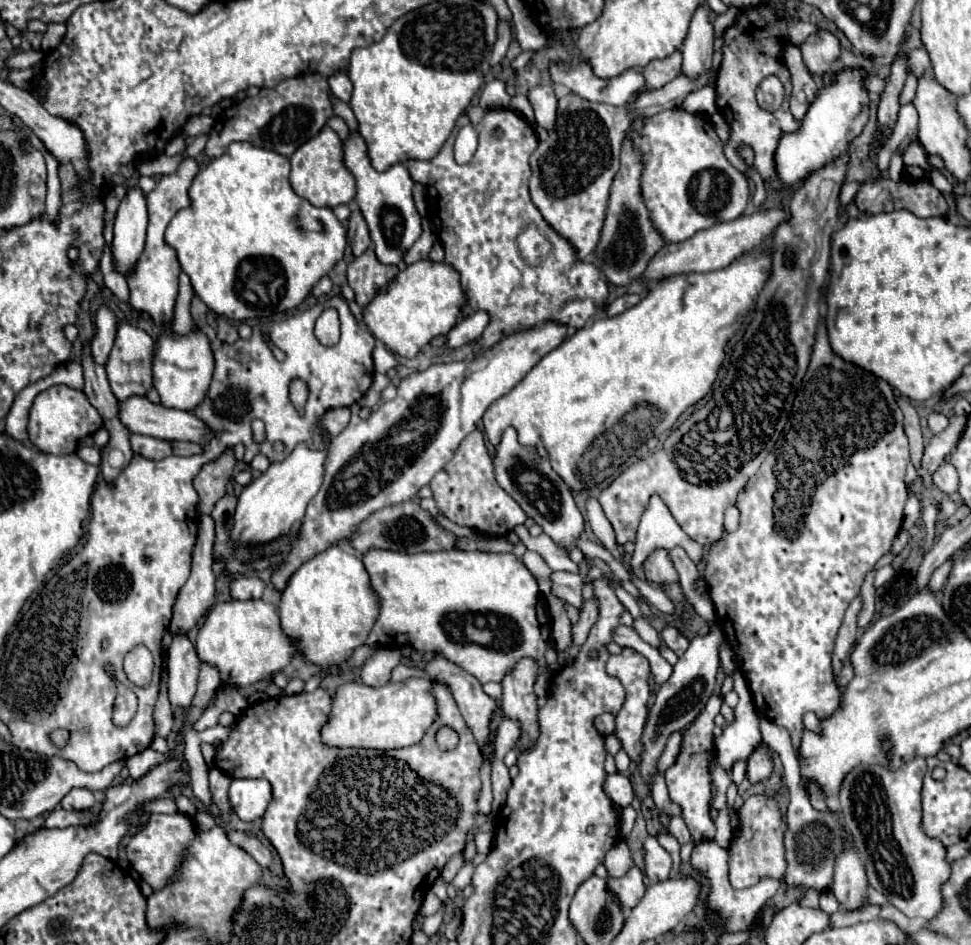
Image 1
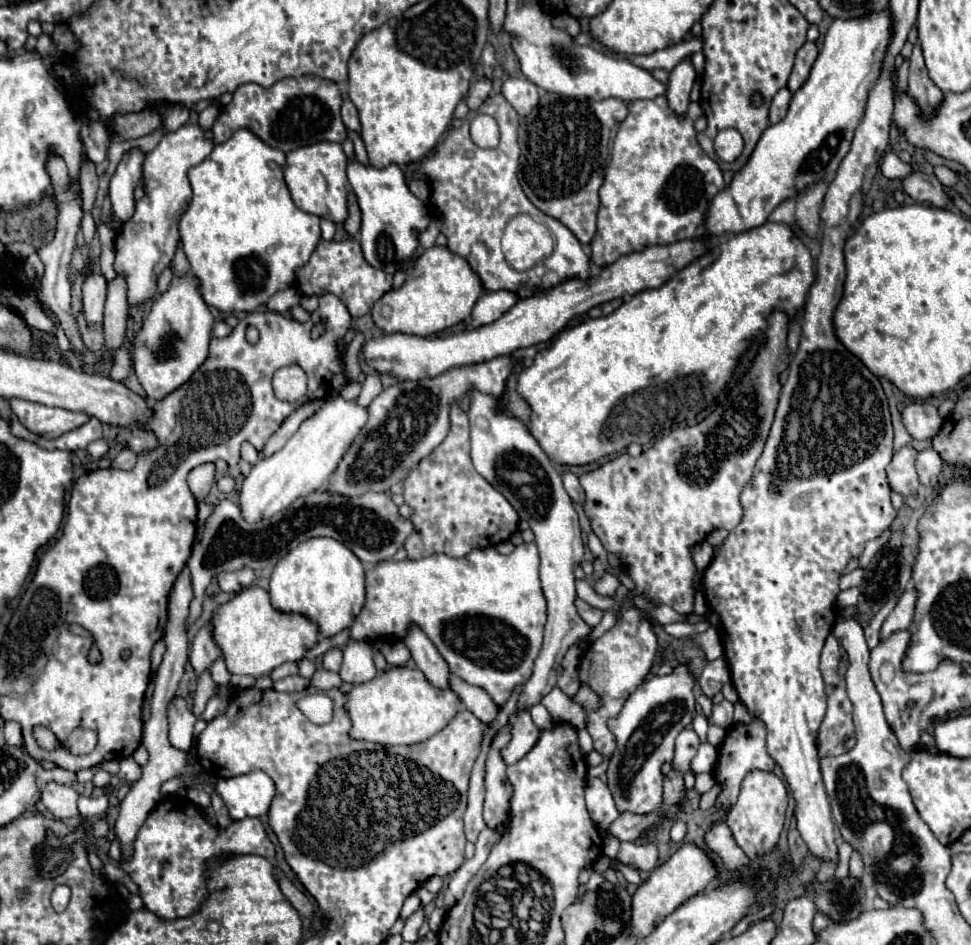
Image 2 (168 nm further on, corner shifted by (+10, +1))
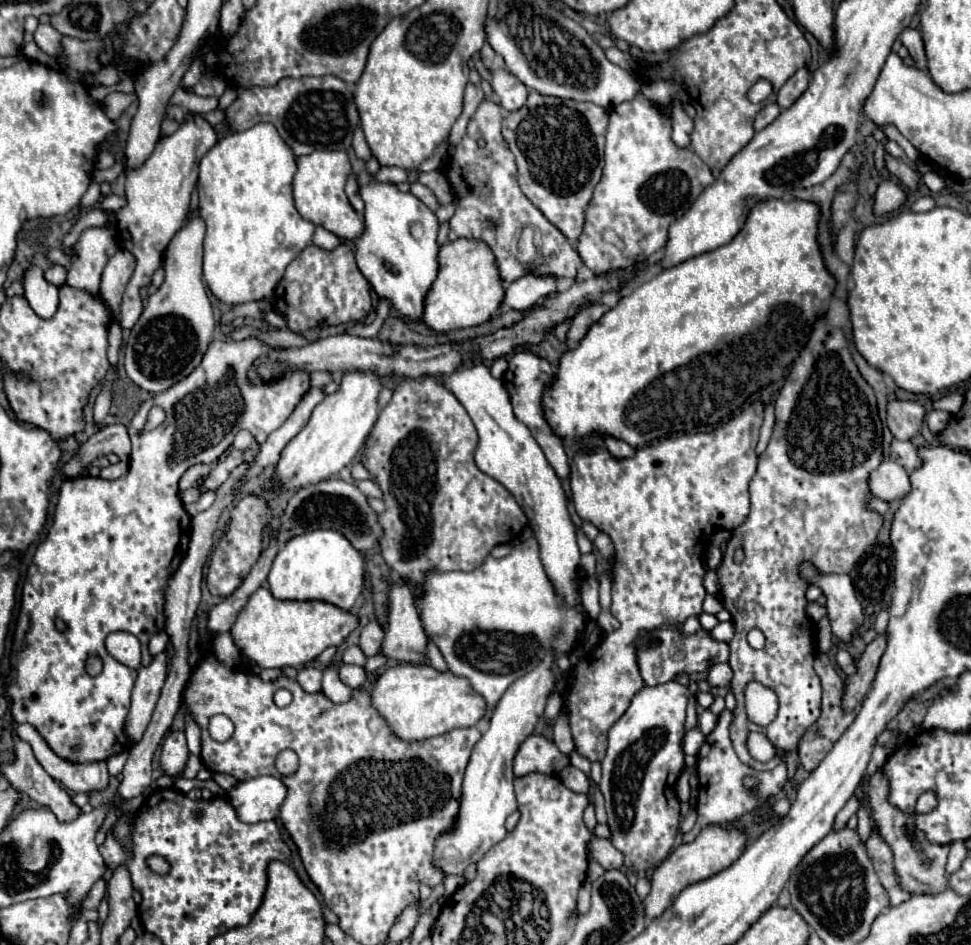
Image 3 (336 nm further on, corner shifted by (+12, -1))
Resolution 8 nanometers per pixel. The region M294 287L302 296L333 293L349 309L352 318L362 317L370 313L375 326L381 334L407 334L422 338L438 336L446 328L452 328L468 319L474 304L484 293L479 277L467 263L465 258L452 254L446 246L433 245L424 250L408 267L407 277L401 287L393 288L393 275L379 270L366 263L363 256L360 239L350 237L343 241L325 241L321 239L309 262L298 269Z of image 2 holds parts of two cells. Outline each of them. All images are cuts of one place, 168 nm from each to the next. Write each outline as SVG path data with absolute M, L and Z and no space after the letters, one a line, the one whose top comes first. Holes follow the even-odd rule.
M358 237L341 242L321 239L309 262L298 269L294 287L302 296L333 293L349 309L352 318L357 318L370 313L377 300L392 290L393 275L366 263Z
M433 245L424 250L408 267L407 277L401 287L392 288L377 300L370 314L375 326L381 330L381 334L407 334L422 338L438 336L438 333L446 328L452 328L468 319L474 304L484 293L479 277L467 263L465 258L452 254L446 246Z

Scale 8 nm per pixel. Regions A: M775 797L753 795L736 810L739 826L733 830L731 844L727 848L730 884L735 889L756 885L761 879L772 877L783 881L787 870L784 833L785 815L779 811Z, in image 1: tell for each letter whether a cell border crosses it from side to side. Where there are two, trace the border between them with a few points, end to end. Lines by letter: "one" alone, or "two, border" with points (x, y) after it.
A: one

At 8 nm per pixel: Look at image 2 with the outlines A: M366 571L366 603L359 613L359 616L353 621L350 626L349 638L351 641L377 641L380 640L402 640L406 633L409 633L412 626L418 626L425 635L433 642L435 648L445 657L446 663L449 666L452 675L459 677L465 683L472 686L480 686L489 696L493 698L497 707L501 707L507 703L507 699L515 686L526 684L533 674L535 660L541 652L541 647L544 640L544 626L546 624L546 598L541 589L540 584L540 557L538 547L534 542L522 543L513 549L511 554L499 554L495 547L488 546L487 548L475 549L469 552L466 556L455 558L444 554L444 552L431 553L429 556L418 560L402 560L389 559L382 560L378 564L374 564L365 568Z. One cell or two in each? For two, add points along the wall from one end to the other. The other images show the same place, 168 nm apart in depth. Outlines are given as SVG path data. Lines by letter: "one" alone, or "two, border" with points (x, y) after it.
A: one

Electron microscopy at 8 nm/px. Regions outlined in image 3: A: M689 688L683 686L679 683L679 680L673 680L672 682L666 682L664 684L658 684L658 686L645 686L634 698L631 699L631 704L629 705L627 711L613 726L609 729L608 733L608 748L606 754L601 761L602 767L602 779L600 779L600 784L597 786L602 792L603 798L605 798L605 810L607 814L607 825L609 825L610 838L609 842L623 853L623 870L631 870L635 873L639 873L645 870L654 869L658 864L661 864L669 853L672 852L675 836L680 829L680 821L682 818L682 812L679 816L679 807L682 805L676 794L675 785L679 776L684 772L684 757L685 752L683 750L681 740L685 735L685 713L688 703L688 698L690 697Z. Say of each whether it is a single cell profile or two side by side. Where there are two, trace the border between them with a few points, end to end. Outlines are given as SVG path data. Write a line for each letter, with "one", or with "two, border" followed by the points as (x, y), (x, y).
A: one

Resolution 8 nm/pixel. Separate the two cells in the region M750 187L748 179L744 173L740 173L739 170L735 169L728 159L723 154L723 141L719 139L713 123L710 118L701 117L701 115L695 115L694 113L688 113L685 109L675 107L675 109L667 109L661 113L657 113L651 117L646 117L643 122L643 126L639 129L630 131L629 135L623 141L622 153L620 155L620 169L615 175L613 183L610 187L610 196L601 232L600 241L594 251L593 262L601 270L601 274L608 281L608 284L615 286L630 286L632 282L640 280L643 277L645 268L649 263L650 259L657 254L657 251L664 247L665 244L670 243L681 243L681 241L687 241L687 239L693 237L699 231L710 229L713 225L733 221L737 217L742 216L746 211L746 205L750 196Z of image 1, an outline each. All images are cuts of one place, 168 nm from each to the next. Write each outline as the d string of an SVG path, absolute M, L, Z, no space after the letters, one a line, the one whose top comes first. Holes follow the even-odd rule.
M675 107L646 117L643 126L630 131L631 144L643 163L640 174L640 196L650 212L650 219L656 232L665 244L681 243L699 231L710 229L713 225L733 221L742 216L750 196L748 179L744 173L735 169L723 154L723 141L719 139L710 118L688 113Z
M628 135L623 141L620 169L610 187L605 221L593 260L608 284L615 286L630 286L632 282L642 279L650 259L665 245L659 232L653 227L650 212L640 196L642 169L639 153L635 151Z

